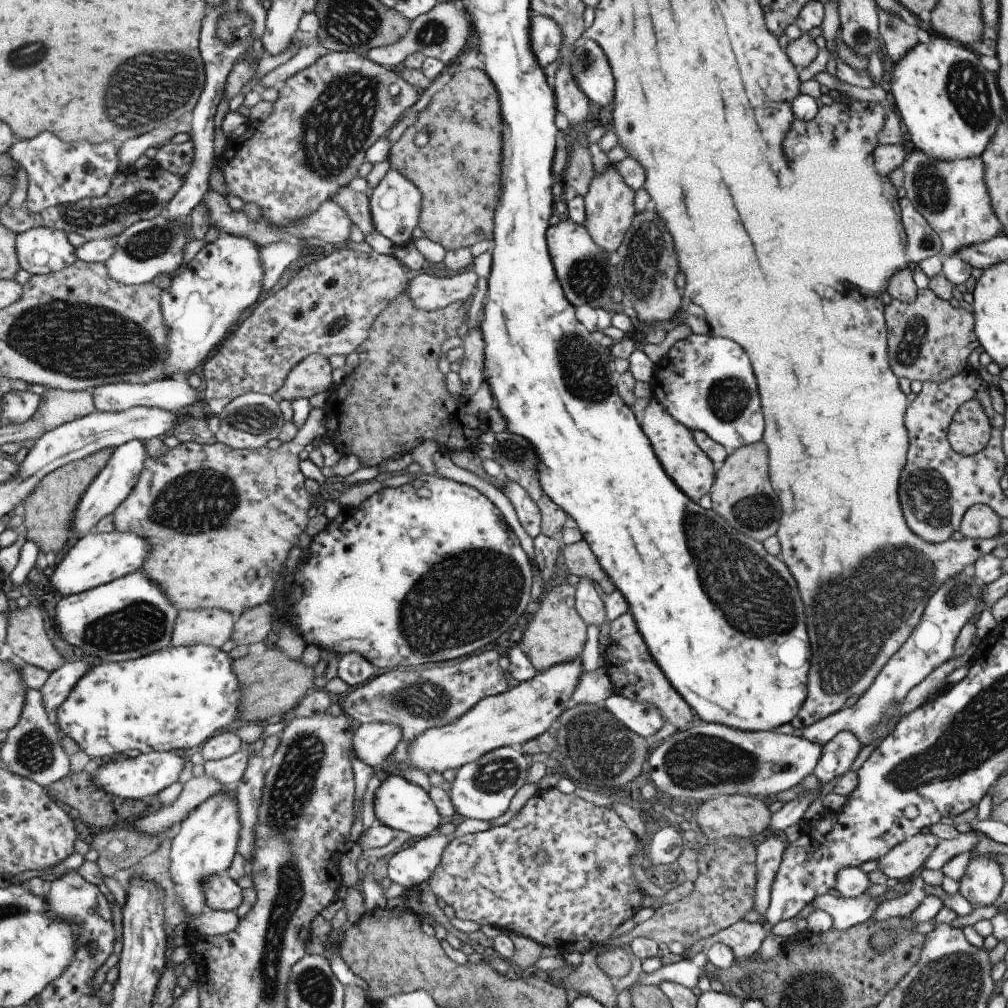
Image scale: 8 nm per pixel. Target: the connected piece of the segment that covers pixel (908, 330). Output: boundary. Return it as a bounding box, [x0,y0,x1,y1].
[884,288,978,383]

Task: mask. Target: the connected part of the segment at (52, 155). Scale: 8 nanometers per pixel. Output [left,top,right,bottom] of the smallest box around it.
[9,132,118,213]

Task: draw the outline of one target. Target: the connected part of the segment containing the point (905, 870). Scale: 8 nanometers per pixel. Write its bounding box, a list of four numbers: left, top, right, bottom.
[878,833,937,882]

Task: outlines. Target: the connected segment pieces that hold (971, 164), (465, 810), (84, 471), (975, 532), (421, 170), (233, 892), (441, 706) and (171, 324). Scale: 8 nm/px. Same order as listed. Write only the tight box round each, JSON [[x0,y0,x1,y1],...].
[[900,148,1002,259],[446,745,528,822],[21,447,113,556],[958,505,1000,539],[388,69,500,252],[201,872,242,911],[338,649,508,749],[160,234,264,378]]

